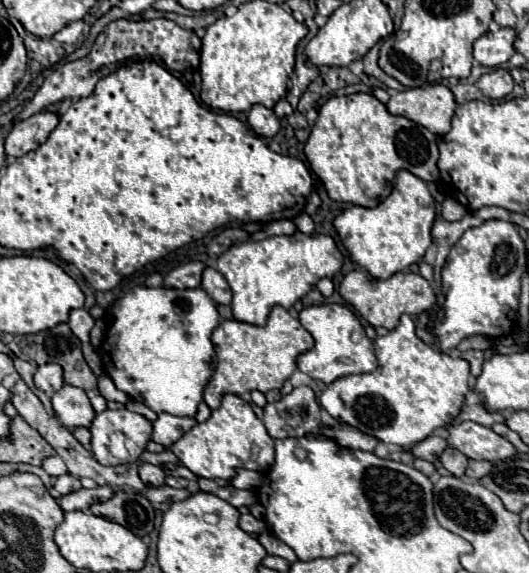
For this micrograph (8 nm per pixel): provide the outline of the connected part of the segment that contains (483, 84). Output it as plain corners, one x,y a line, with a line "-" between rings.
505,67
491,69
475,83
485,97
489,99
503,99
513,91
513,77

